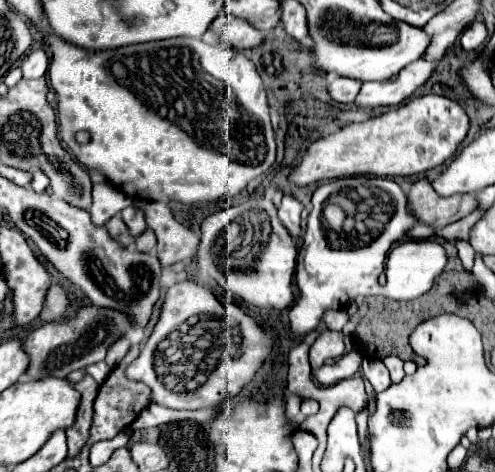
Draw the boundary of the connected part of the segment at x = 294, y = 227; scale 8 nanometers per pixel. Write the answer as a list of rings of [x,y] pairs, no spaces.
[[[284,196],[282,204],[278,208],[282,224],[290,230],[290,234],[294,238],[298,238],[298,234],[300,234],[300,214],[302,214],[302,208],[304,208],[302,202],[296,200],[294,196]]]

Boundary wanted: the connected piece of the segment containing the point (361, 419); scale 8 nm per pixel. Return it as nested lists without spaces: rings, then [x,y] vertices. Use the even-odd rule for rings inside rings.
[[[368,408],[356,415],[358,436],[361,446],[364,448],[368,442],[367,437]]]

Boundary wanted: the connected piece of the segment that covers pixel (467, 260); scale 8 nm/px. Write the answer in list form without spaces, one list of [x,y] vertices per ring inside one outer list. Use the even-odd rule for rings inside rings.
[[[464,240],[464,242],[454,242],[454,246],[458,248],[458,256],[460,256],[464,268],[470,270],[472,264],[474,264],[474,250],[472,250],[470,242],[468,242],[468,240]]]

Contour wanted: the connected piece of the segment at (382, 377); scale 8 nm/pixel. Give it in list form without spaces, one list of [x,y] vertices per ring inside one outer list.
[[[364,358],[362,360],[362,372],[364,372],[364,376],[368,378],[368,382],[372,384],[372,388],[376,392],[382,392],[390,386],[390,374],[388,374],[388,368],[384,366],[382,360]]]

